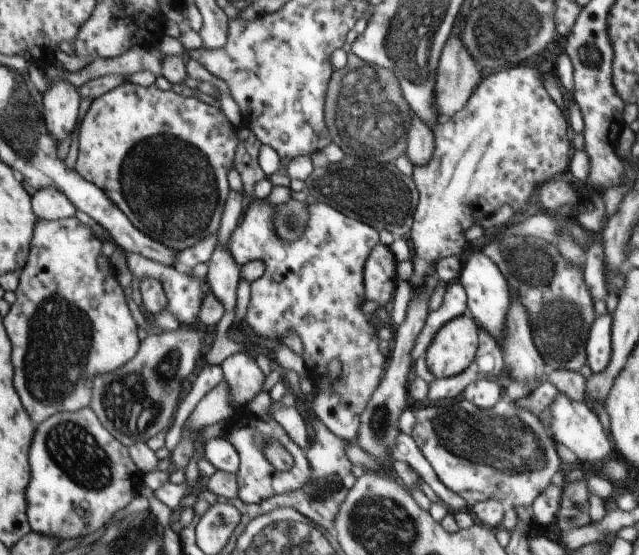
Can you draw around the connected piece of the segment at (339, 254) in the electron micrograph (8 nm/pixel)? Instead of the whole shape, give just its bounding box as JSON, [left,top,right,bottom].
[227,198,386,442]

